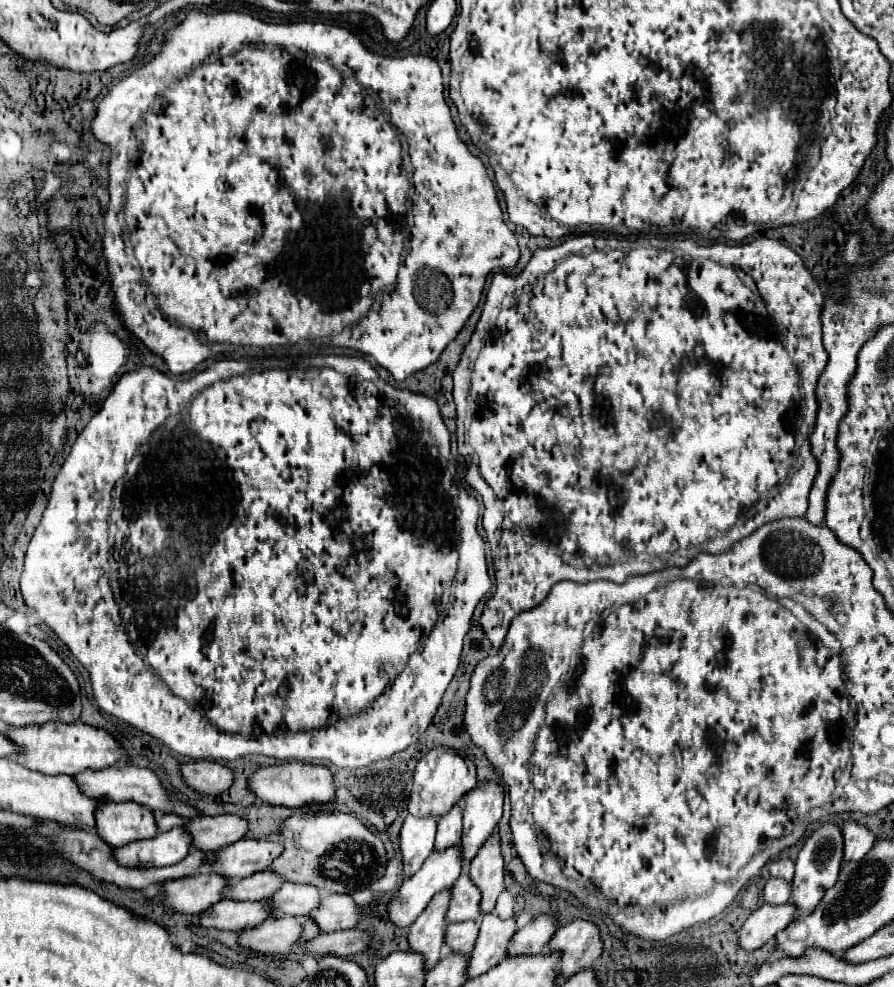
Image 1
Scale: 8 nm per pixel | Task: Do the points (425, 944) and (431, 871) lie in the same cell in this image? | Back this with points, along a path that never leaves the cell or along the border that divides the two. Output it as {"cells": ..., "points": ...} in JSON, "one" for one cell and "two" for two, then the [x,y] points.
{"cells":"two","points":[[408,928],[423,913],[427,905],[430,905],[431,899],[439,891],[451,887]]}

